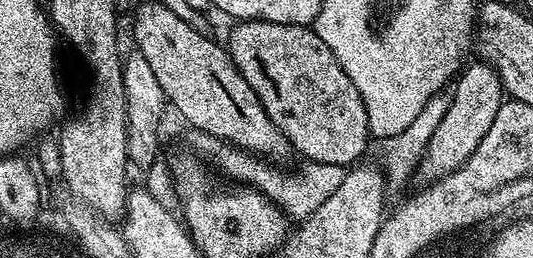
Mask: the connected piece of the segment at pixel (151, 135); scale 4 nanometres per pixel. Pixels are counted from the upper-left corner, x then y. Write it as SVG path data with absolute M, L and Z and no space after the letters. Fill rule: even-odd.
M136 49L131 50L131 54L128 53L123 60L122 80L126 97L126 169L133 180L136 178L140 181L145 178L150 167L159 158L160 123L166 111L169 112L170 106L164 89L153 76L148 61ZM146 97L154 98L149 100Z

